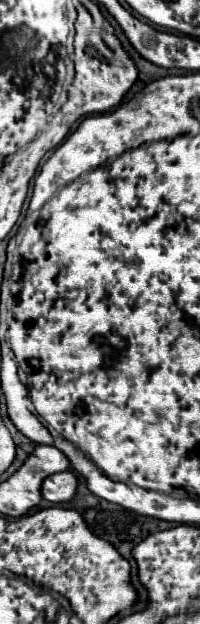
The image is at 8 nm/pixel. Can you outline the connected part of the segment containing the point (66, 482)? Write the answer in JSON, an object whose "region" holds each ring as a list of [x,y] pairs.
{"region":[[[72,471],[50,475],[42,485],[42,497],[50,503],[72,501],[78,489],[78,477]]]}

